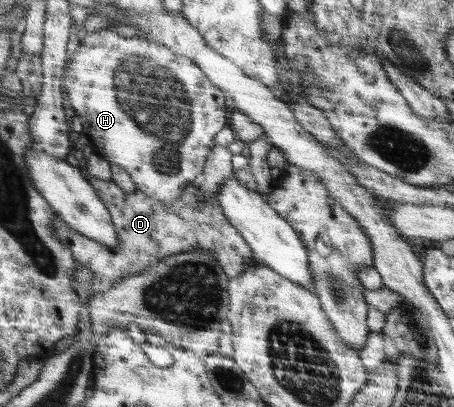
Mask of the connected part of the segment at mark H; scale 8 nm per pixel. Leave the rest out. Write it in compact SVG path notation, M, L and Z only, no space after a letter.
M105 28L89 32L82 40L80 40L79 48L71 56L70 63L62 77L63 84L67 88L68 100L71 104L72 114L75 114L81 120L83 125L83 133L87 136L90 146L94 152L107 160L110 164L115 164L123 168L136 185L136 189L152 197L155 200L161 200L165 203L175 203L181 196L188 185L195 183L195 178L201 176L201 170L204 170L211 153L211 148L216 146L215 134L227 124L227 112L225 112L225 94L223 89L219 90L218 85L215 85L207 76L206 73L195 64L190 57L175 54L171 48L163 46L155 41L147 40L146 38L133 37L123 38L117 32L105 30Z

